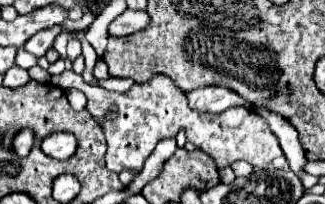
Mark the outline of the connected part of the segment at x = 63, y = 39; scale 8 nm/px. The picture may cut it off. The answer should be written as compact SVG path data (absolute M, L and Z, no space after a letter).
M86 29L84 31L64 31L62 35L58 35L56 37L56 41L54 41L54 49L58 51L58 55L60 55L60 59L66 59L66 43L68 43L68 39L80 39L80 35L84 35L86 33Z

